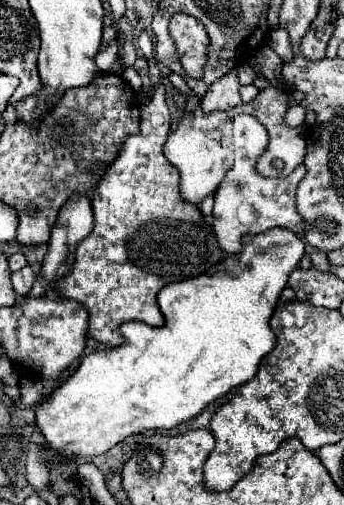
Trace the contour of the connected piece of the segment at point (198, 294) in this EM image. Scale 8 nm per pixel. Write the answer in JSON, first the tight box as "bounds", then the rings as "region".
{"bounds":[36,229,304,461],"region":[[[270,229],[262,235],[252,235],[252,237],[244,237],[242,241],[242,251],[236,253],[236,255],[228,255],[226,259],[222,259],[216,267],[212,267],[210,271],[198,275],[198,277],[192,277],[188,281],[178,281],[178,283],[170,283],[166,287],[160,289],[158,293],[158,307],[164,315],[164,325],[162,327],[150,327],[146,323],[140,323],[140,321],[126,321],[118,327],[120,335],[126,339],[126,343],[122,343],[120,347],[112,347],[112,349],[100,349],[100,351],[94,351],[90,355],[86,355],[80,363],[80,367],[74,371],[74,375],[70,379],[66,379],[50,397],[48,401],[44,401],[42,405],[36,407],[36,425],[38,429],[42,431],[44,435],[44,443],[46,443],[46,459],[56,461],[56,459],[64,459],[64,457],[70,457],[70,455],[82,455],[82,457],[94,457],[94,455],[102,455],[106,453],[108,449],[112,449],[116,443],[124,441],[128,435],[134,435],[134,433],[142,433],[146,429],[172,429],[180,423],[186,423],[190,419],[194,419],[196,415],[200,415],[212,401],[216,401],[218,397],[224,397],[228,391],[232,391],[234,387],[240,387],[244,383],[248,383],[256,371],[258,371],[258,365],[260,365],[260,359],[270,353],[276,345],[276,335],[272,333],[270,329],[270,317],[274,313],[274,307],[280,299],[280,293],[282,289],[286,287],[288,283],[288,275],[290,271],[298,265],[298,261],[302,259],[304,255],[304,241],[292,233],[290,229]]]}

